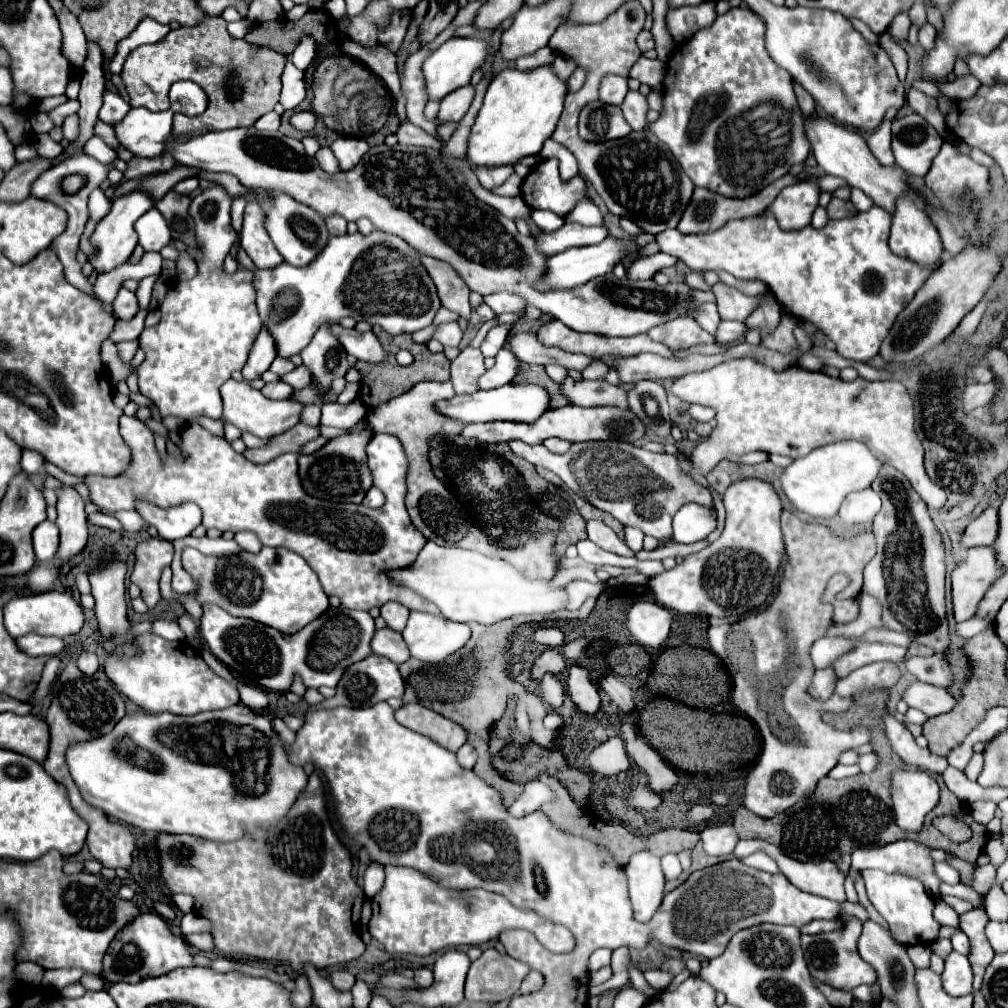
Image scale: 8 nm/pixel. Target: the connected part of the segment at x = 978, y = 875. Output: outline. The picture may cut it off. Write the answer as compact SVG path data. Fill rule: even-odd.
M976 868L972 888L984 896L992 888L994 880L996 880L996 868Z

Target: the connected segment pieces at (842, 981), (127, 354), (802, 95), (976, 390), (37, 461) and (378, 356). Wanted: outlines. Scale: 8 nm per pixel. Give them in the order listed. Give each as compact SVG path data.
M852 916L842 928L838 930L832 930L832 932L826 932L826 934L816 934L816 936L802 936L802 950L804 950L804 956L806 956L806 962L808 962L808 968L812 972L812 976L836 990L854 990L856 986L860 984L874 984L878 974L876 970L864 962L858 954L858 938L860 938L860 932L862 932L862 922L860 918Z
M138 340L120 342L120 344L118 344L118 350L120 350L120 358L122 358L124 362L130 362L132 356L136 354L136 350L138 350Z
M794 82L794 92L796 92L796 98L798 98L798 104L800 104L800 110L802 114L814 114L814 100L808 92L804 92L804 88L800 88L800 84Z
M996 382L988 384L968 384L962 392L962 404L966 412L972 412L980 406L986 406L996 394Z
M24 450L22 452L22 470L28 472L28 474L36 474L36 472L42 472L42 466L44 466L44 458L38 454L38 452L32 452L32 450Z
M340 324L330 328L332 334L336 336L336 340L340 340L340 344L344 346L344 350L354 356L356 360L364 360L364 362L382 362L386 358L382 344L378 342L378 338L374 336L374 332L358 332L356 328L346 330Z

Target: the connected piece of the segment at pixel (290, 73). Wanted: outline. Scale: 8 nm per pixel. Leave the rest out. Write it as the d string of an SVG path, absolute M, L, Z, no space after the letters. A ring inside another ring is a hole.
M292 62L286 64L286 70L282 74L282 92L284 92L284 98L280 100L286 100L282 102L282 106L286 110L294 110L306 96L306 82L304 82L304 72L298 70Z

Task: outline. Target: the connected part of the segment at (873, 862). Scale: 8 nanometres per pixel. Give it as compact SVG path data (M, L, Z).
M900 840L886 846L858 848L852 854L852 868L880 868L888 874L902 874L916 878L924 884L926 892L934 898L940 898L942 880L934 872L930 846L924 846L914 840Z

